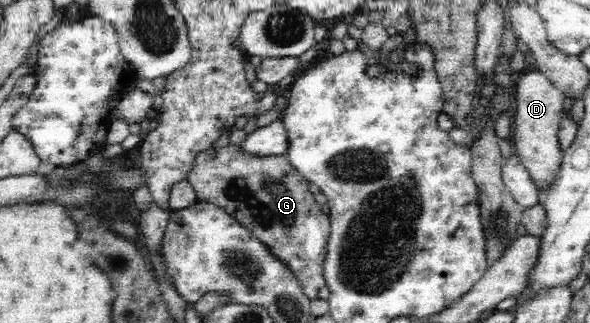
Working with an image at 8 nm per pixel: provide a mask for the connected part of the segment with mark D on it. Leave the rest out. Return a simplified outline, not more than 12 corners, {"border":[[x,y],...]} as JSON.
{"border":[[536,68],[515,77],[511,140],[541,196],[562,162],[565,96]]}

